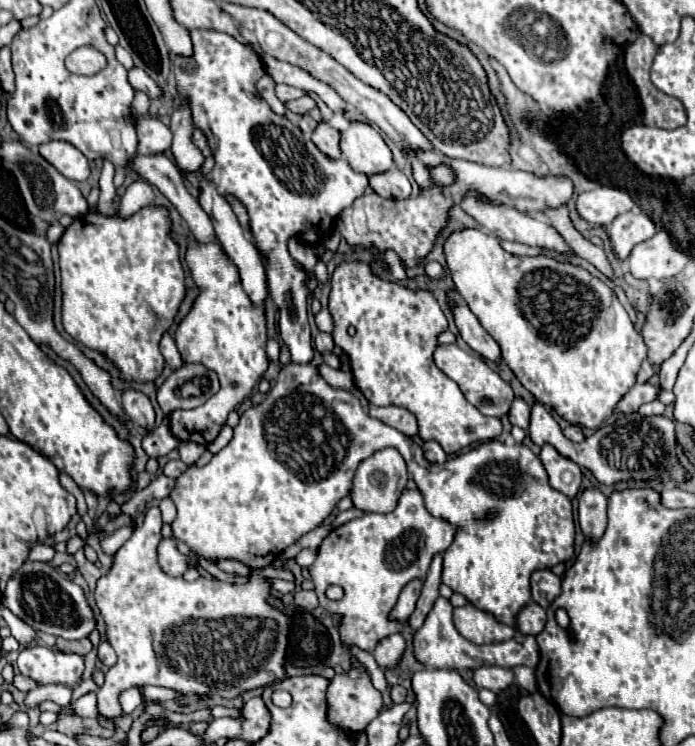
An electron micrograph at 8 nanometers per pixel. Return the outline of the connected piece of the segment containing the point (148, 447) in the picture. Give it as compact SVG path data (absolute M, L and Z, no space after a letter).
M161 425L157 429L153 429L145 439L143 439L143 451L149 457L165 457L171 449L175 449L179 445L179 439L171 433L169 427Z

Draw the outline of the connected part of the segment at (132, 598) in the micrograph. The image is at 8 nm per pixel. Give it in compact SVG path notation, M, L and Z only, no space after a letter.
M159 507L149 508L144 515L143 525L139 525L139 537L131 537L113 555L109 573L101 577L95 587L95 603L107 627L105 635L119 657L117 663L107 671L103 687L97 691L97 707L103 717L119 715L119 695L125 689L143 683L181 693L175 701L181 707L187 707L203 699L235 699L247 691L271 685L285 677L289 619L267 603L271 581L257 571L251 571L249 581L243 585L231 585L206 577L187 583L181 577L169 577L157 563L157 545L161 541L162 526Z

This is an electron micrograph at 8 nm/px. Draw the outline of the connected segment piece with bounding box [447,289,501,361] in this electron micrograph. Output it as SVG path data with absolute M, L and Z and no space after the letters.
M457 289L447 291L447 299L451 303L451 313L455 319L455 325L463 337L463 341L477 353L481 353L489 361L499 361L501 351L499 345L493 341L493 337L481 327L477 317L471 313L469 305L463 301L463 297L457 293Z

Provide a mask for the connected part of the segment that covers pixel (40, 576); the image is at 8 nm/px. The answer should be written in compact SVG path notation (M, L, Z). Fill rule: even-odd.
M23 563L23 567L19 567L19 571L7 581L1 605L23 619L27 625L31 625L35 631L43 631L63 639L83 639L97 625L83 589L49 563Z

